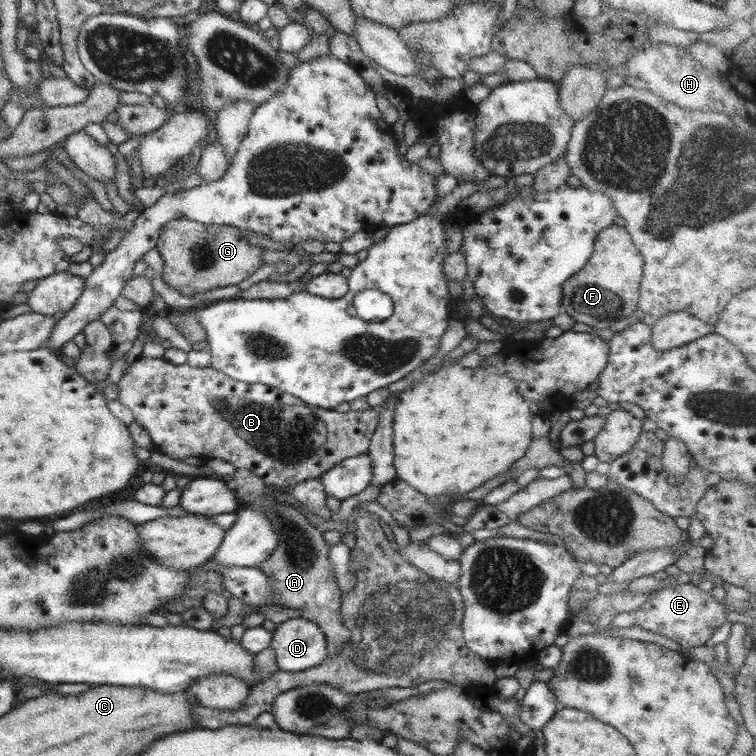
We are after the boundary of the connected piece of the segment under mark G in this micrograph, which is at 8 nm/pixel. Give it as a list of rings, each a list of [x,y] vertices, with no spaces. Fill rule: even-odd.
[[[182,217],[168,221],[162,225],[155,246],[165,264],[163,281],[191,297],[197,292],[237,285],[265,264],[260,257],[263,248],[250,244],[246,236],[248,231],[232,225],[204,224]]]

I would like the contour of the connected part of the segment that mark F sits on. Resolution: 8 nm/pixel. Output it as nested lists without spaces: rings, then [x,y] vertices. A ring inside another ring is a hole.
[[[612,224],[600,229],[596,233],[593,253],[588,262],[574,276],[569,276],[562,285],[561,306],[563,311],[571,316],[575,322],[581,321],[588,325],[594,325],[596,328],[609,328],[610,323],[625,316],[632,316],[637,308],[643,266],[642,253],[632,242],[631,236],[624,227]]]

